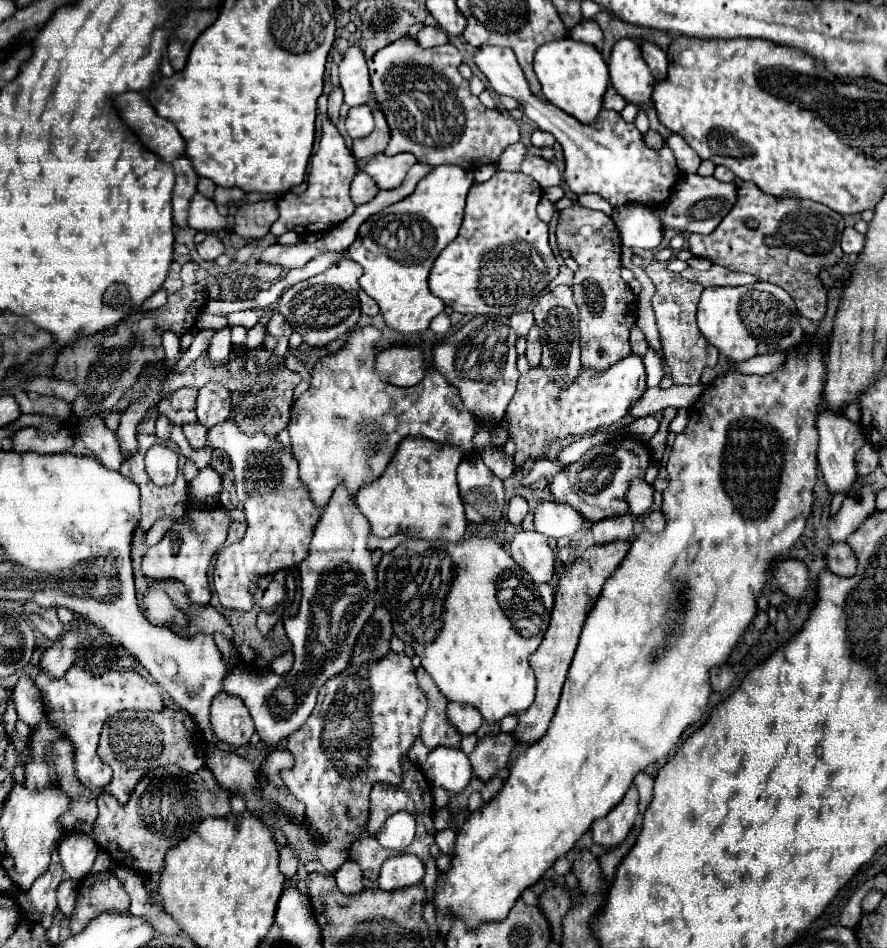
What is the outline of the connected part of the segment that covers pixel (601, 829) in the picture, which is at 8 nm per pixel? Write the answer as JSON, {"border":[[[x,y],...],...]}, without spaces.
{"border":[[[631,785],[629,791],[625,793],[623,801],[609,815],[605,815],[603,819],[599,819],[591,825],[593,843],[607,847],[607,849],[617,847],[627,837],[627,833],[631,831],[631,827],[635,823],[635,817],[639,813],[637,801],[639,801],[637,789]]]}

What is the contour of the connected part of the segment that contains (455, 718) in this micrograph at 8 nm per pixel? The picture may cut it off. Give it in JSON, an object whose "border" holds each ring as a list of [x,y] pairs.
{"border":[[[449,703],[447,707],[447,717],[451,719],[451,723],[459,729],[459,733],[469,735],[469,733],[477,733],[477,729],[483,723],[483,717],[479,715],[479,711],[475,711],[471,705],[467,703]]]}

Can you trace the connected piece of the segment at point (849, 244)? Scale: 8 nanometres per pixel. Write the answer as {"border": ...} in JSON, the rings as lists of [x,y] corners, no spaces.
{"border":[[[847,227],[847,229],[843,231],[841,249],[843,249],[847,255],[851,255],[851,253],[859,255],[859,253],[863,251],[863,247],[865,247],[865,235],[857,233],[853,227]]]}

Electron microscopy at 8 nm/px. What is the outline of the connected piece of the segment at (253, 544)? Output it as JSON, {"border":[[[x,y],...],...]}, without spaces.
{"border":[[[227,419],[211,429],[209,441],[213,447],[221,447],[229,455],[231,469],[235,473],[237,499],[247,517],[247,531],[243,539],[223,547],[217,555],[213,587],[223,607],[251,611],[253,595],[249,589],[263,575],[299,567],[299,563],[307,557],[313,527],[321,517],[321,509],[315,507],[307,487],[301,483],[297,463],[289,447],[283,447],[277,439],[269,437],[267,449],[267,437],[263,433],[245,435],[233,419]]]}

